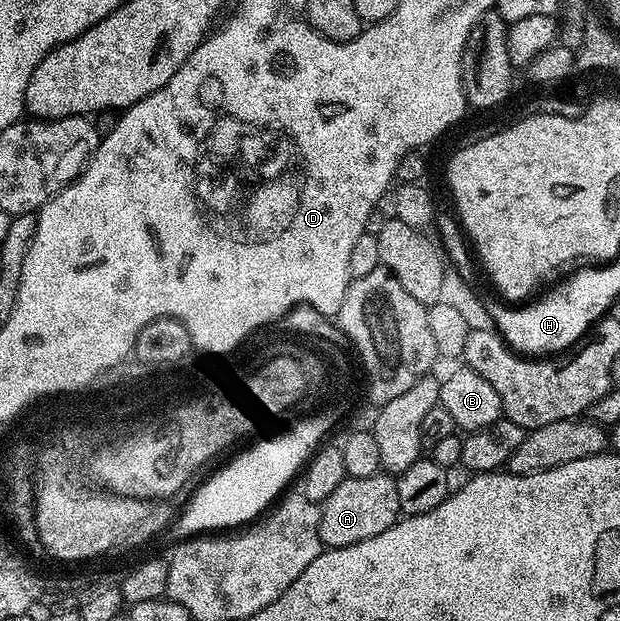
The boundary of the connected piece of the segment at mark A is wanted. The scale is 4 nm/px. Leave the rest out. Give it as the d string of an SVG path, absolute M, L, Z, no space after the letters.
M378 474L371 478L346 476L321 504L319 538L325 548L351 546L355 542L375 538L375 534L383 534L383 530L396 524L400 516L399 490L392 475Z

